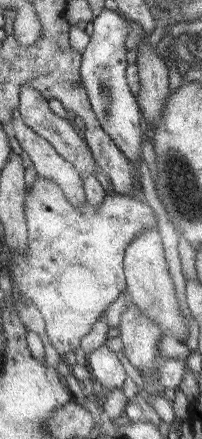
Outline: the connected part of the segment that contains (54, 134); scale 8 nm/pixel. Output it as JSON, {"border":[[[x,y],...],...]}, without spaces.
{"border":[[[22,86],[19,90],[19,106],[17,109],[23,124],[28,126],[35,134],[43,138],[43,140],[46,140],[60,158],[71,164],[71,167],[77,171],[77,174],[82,179],[86,176],[94,176],[96,170],[99,170],[96,168],[92,154],[78,130],[73,128],[66,119],[57,117],[47,107],[47,100],[36,90],[33,90],[30,86]]]}

